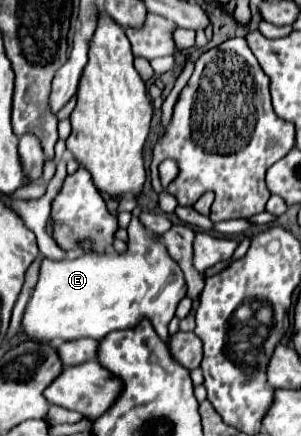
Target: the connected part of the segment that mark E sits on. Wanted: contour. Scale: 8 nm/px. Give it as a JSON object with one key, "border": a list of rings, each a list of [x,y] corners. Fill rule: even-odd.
{"border":[[[131,218],[125,252],[85,252],[63,262],[43,258],[33,298],[29,298],[23,316],[23,328],[35,340],[101,340],[113,330],[133,328],[147,318],[155,332],[167,340],[167,326],[185,294],[183,270],[169,258],[165,246],[155,242],[137,218]]]}

